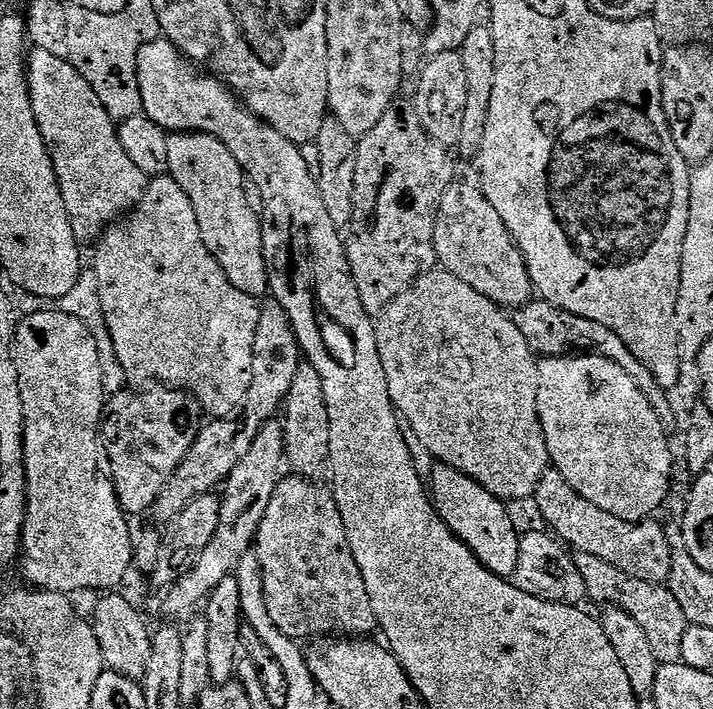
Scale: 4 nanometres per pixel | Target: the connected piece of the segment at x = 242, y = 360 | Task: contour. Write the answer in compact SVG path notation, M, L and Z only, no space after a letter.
M170 175L153 176L149 179L146 194L136 203L136 207L127 216L116 221L95 245L96 261L94 267L98 274L98 290L102 290L103 327L108 328L108 336L112 339L112 352L120 363L120 368L132 380L140 380L144 372L152 372L153 381L164 386L171 386L192 393L201 409L212 418L228 418L231 412L245 403L251 386L252 367L254 366L255 334L258 330L261 305L257 297L238 290L226 278L222 266L210 254L206 242L202 242L202 234L198 230L198 214L194 214L194 206L190 206L190 198L186 198L186 190L178 186L178 182Z

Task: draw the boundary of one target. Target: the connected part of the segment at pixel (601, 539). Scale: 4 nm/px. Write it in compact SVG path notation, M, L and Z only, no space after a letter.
M553 468L544 472L542 481L536 487L535 497L545 525L569 547L594 554L594 558L602 558L604 564L622 570L622 574L630 574L630 578L642 578L642 582L655 584L667 581L672 565L672 545L666 538L663 525L657 519L618 518L588 502L566 482L560 471Z

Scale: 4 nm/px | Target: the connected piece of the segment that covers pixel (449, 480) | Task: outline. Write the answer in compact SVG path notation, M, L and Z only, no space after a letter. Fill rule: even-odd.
M437 463L430 480L430 495L436 506L436 513L446 522L446 526L480 559L495 576L515 577L518 566L518 546L521 533L510 520L508 505L490 490L486 490L474 478L454 470L454 466Z

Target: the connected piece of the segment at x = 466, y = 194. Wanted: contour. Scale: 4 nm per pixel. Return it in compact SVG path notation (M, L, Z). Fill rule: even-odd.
M453 182L440 203L434 246L436 259L443 271L453 272L478 294L490 298L505 310L514 310L533 299L534 287L524 255L498 210L484 197L483 191L472 184Z

